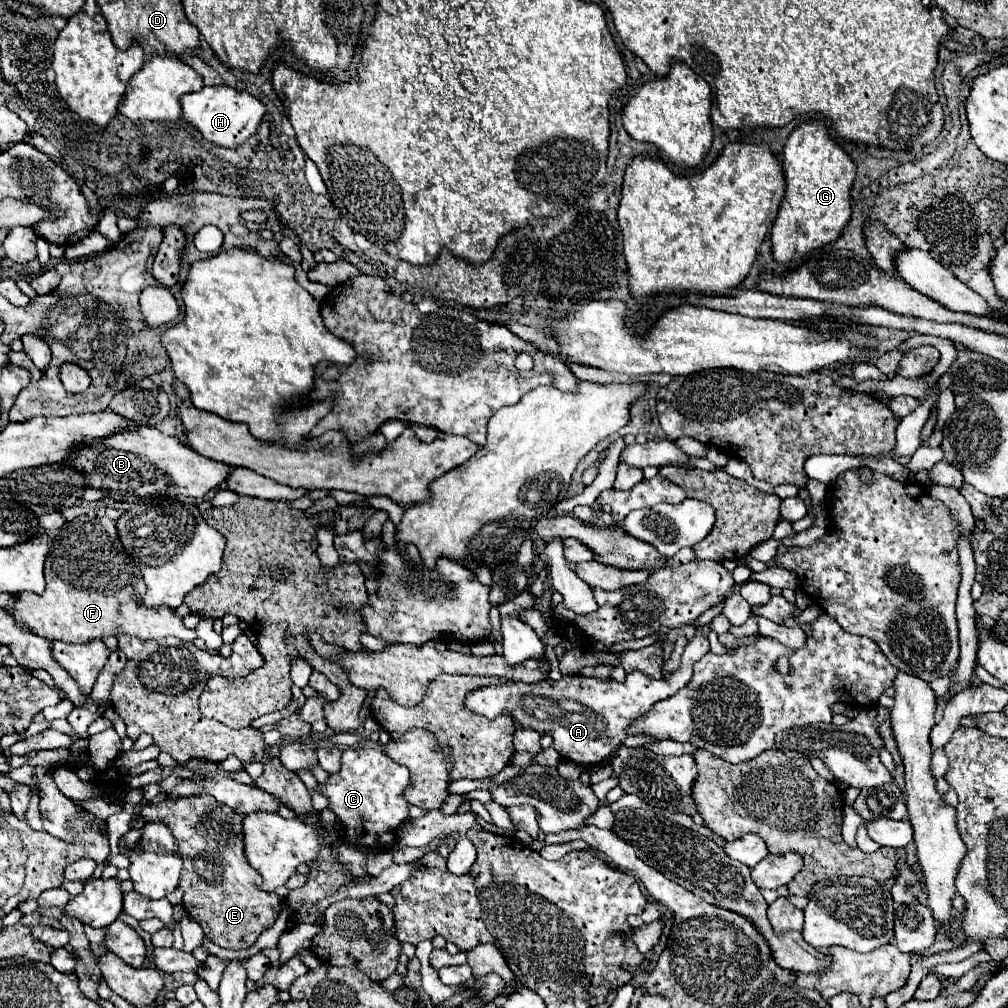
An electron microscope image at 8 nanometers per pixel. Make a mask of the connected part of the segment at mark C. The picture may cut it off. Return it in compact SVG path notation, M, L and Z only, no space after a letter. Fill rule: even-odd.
M349 747L343 751L341 769L337 773L331 773L327 783L319 783L317 791L327 797L329 809L337 815L339 821L339 835L341 839L357 849L371 849L371 851L387 851L397 845L397 827L409 819L409 801L405 799L405 791L411 787L411 773L407 767L395 763L391 757L387 757L379 747Z

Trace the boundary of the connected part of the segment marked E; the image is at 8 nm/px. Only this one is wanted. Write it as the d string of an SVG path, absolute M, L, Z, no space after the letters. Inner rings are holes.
M197 793L179 797L177 801L143 807L141 815L147 823L155 821L171 829L183 861L179 881L179 887L185 893L183 905L189 917L201 925L205 937L225 949L249 949L257 937L275 923L281 899L275 893L257 889L261 883L259 873L243 859L243 819L209 793Z

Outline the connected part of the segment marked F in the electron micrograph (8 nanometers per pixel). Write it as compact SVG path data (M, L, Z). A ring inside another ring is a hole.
M79 503L77 507L61 511L65 523L57 531L51 551L45 563L45 581L47 587L43 595L35 593L19 593L13 595L13 605L9 613L17 619L19 625L27 627L35 635L45 639L59 639L65 643L87 643L91 639L101 639L107 635L135 635L139 639L163 639L163 637L179 637L181 641L193 641L197 633L193 629L185 629L181 619L173 615L169 607L161 607L159 611L149 611L141 605L141 597L145 591L145 583L139 575L139 567L127 559L127 547L119 547L119 529L115 527L115 519L97 517L93 503Z

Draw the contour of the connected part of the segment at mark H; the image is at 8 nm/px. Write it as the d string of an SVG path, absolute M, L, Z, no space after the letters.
M227 85L203 87L197 93L183 95L181 109L183 109L183 119L191 127L195 127L203 135L205 141L217 147L225 147L225 149L235 149L241 143L245 143L249 137L253 137L265 115L265 107L261 101L257 101L247 91L235 91Z

